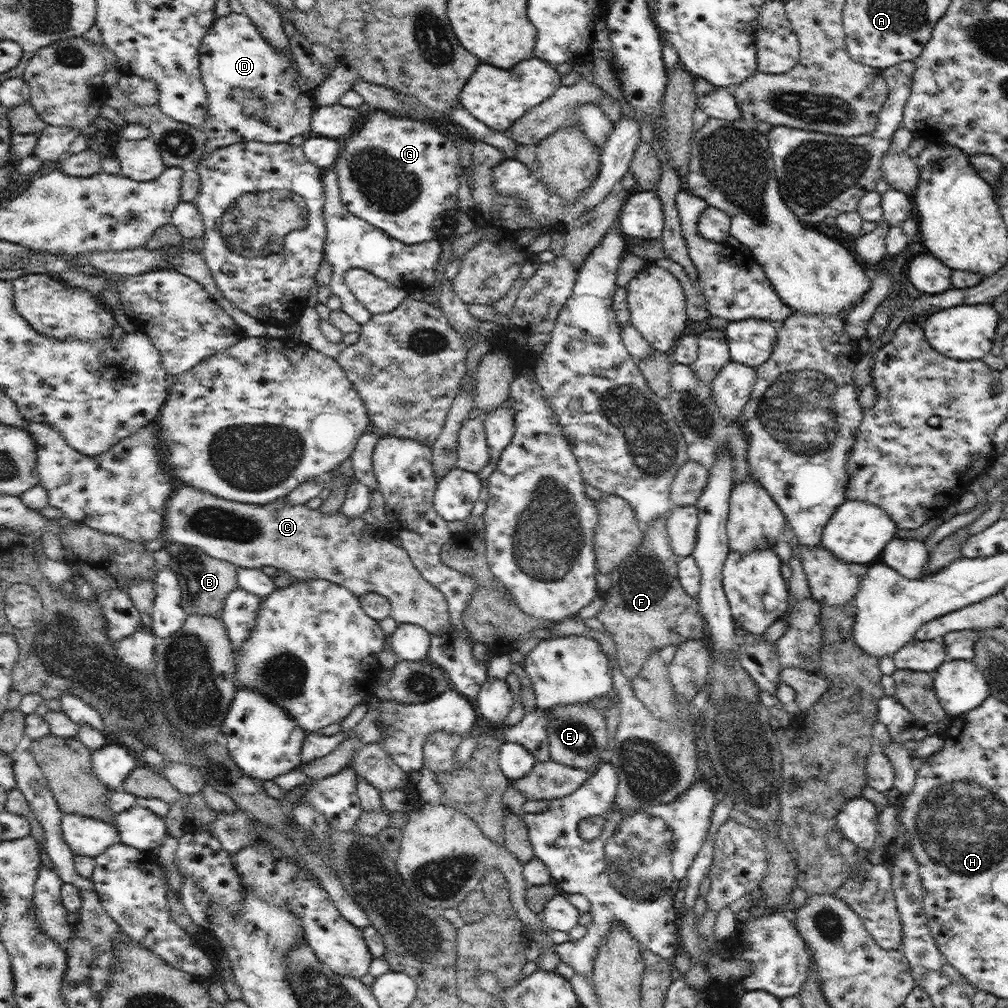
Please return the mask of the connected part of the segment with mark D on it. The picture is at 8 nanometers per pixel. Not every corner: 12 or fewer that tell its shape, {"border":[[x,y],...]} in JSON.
{"border":[[246,14],[200,52],[208,136],[223,146],[311,135],[319,105]]}

